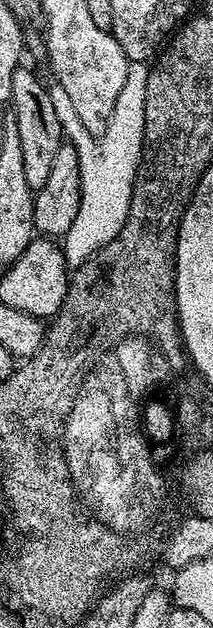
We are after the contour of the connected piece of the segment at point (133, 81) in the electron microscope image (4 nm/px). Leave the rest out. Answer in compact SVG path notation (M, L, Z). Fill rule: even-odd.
M133 62L126 72L126 84L122 84L122 92L118 95L118 104L114 104L114 116L110 116L110 124L106 132L99 136L76 132L70 138L71 145L78 152L78 164L82 168L82 200L78 204L78 216L74 216L74 224L70 224L70 232L62 239L64 258L69 267L75 268L90 256L94 256L126 224L126 216L132 203L132 189L136 183L136 170L140 166L140 153L144 150L144 125L146 124L146 80L150 66L148 62Z

